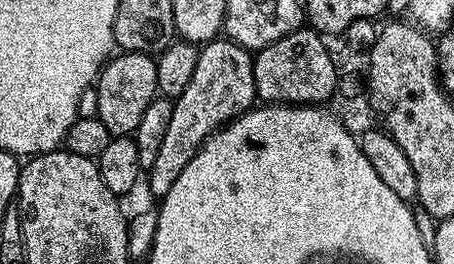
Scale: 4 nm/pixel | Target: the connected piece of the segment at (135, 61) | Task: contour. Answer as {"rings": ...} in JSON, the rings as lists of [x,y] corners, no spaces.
{"rings":[[[121,52],[114,55],[101,69],[96,81],[97,115],[96,119],[109,131],[110,137],[132,136],[133,131],[143,119],[147,106],[158,95],[157,62],[152,56],[138,52]]]}

